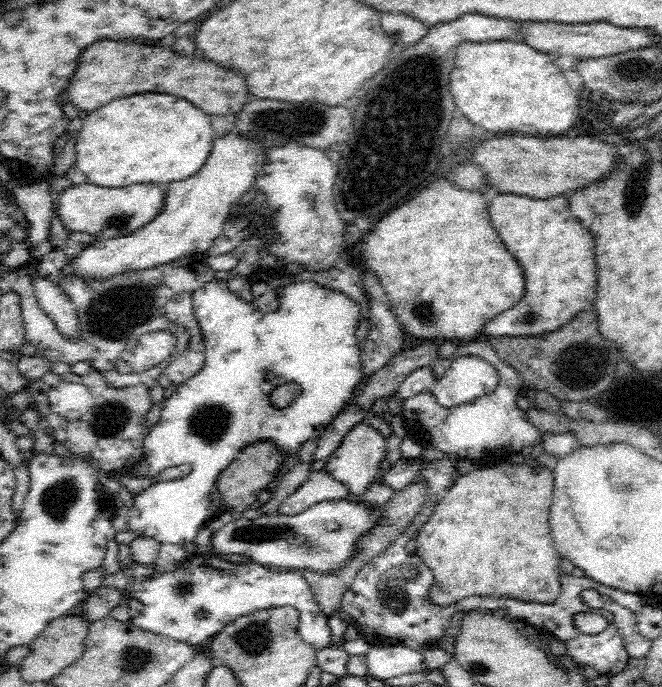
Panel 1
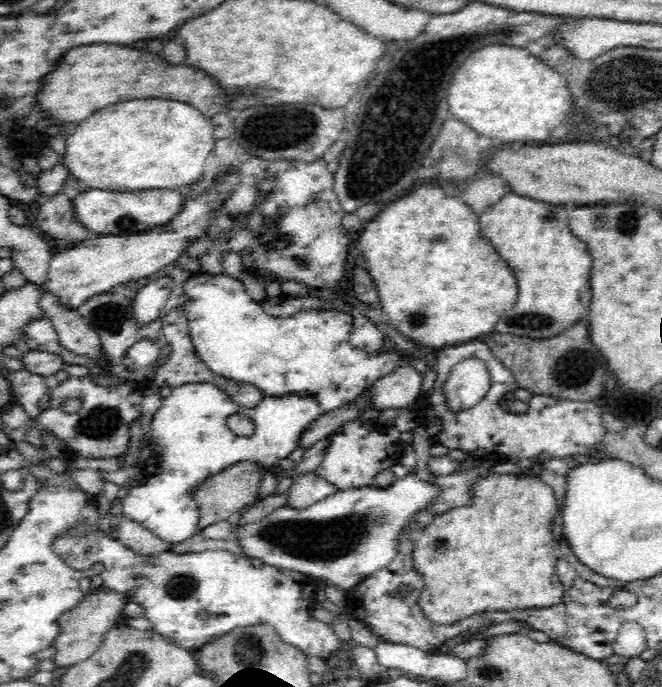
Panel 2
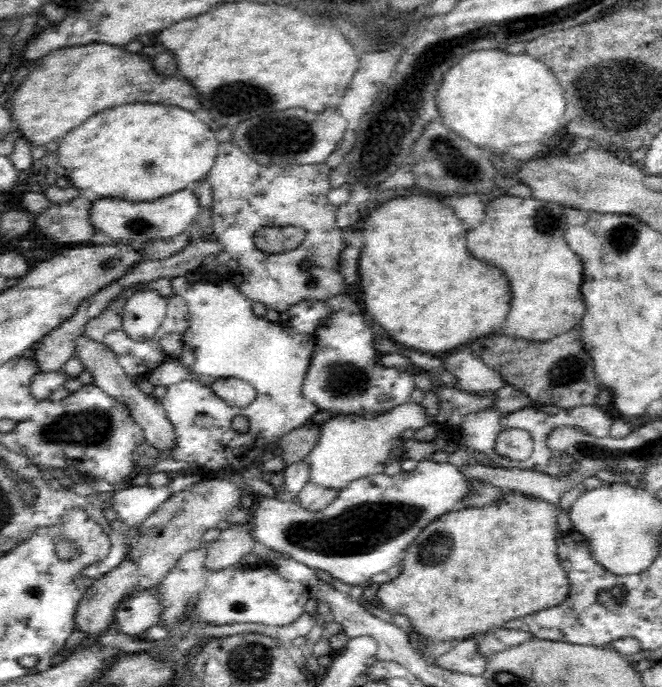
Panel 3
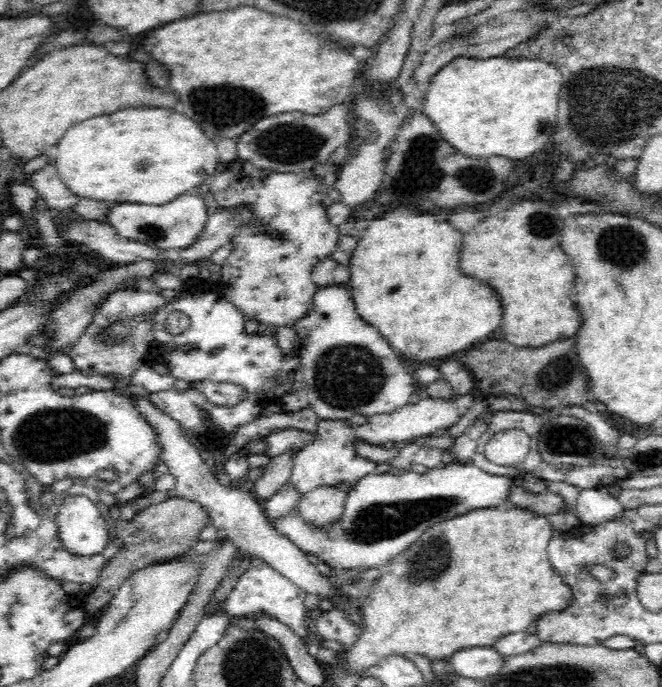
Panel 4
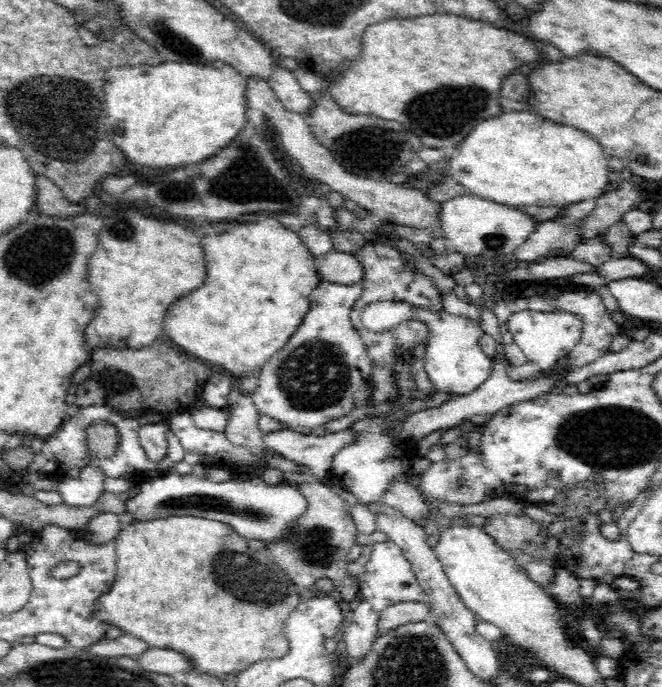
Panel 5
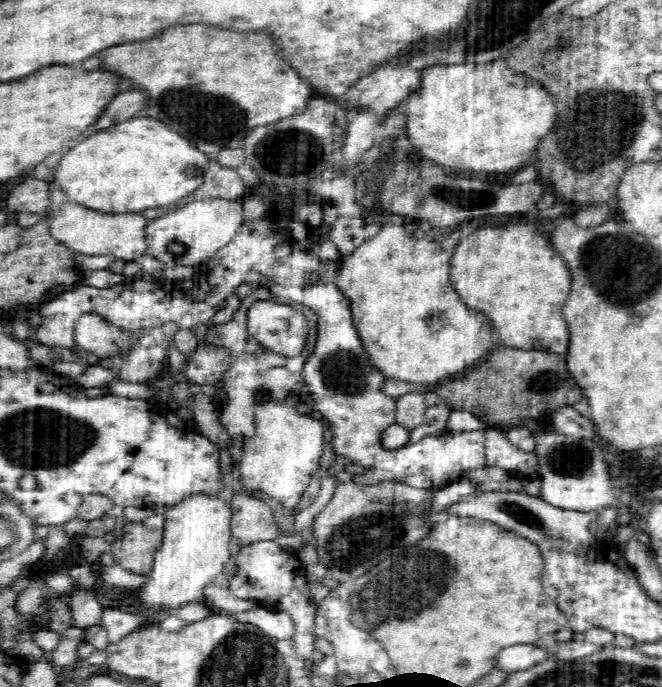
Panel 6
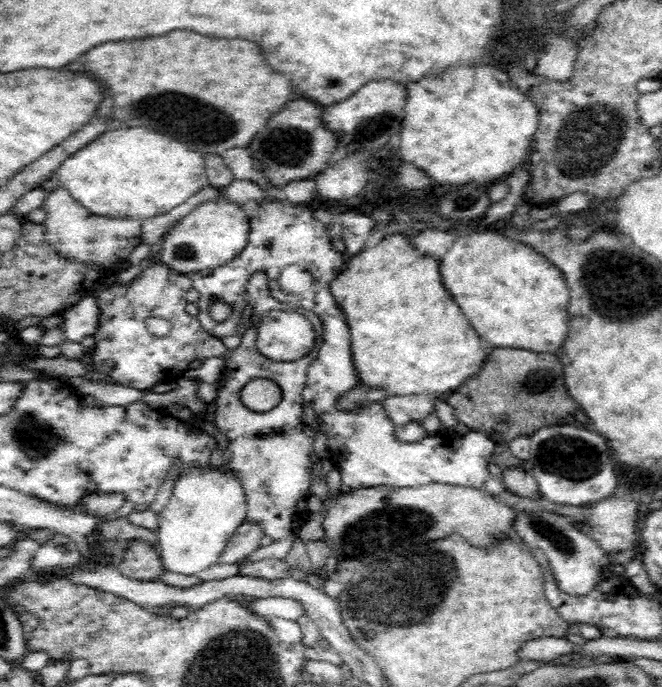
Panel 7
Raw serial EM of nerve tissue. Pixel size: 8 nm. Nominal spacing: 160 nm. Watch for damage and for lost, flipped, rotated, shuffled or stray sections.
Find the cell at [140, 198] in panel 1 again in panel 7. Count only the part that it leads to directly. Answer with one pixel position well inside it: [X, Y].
[213, 235]

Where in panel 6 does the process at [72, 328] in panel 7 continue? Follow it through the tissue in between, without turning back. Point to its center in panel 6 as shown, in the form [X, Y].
[92, 333]

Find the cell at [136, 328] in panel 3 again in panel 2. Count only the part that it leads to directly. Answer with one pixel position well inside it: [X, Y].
[151, 300]

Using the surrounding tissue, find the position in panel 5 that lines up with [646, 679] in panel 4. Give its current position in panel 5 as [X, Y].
[15, 679]

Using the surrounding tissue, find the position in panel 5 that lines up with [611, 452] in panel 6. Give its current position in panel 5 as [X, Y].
[50, 452]

